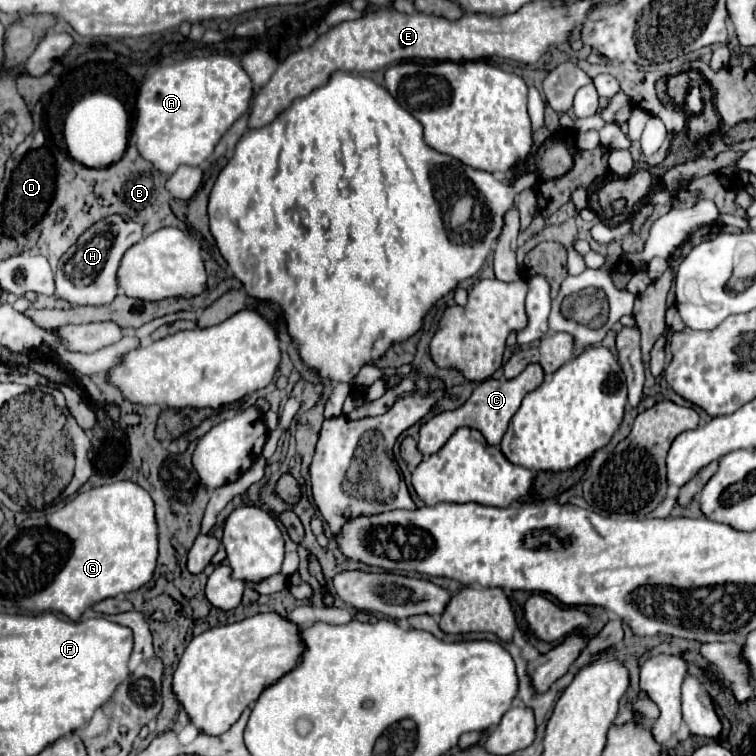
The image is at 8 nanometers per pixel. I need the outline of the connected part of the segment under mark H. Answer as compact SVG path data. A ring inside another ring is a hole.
M107 216L99 220L89 230L81 234L81 238L61 256L55 272L57 294L75 304L75 306L103 306L113 302L117 296L117 268L123 254L141 240L141 226L135 222L127 222L119 216Z

